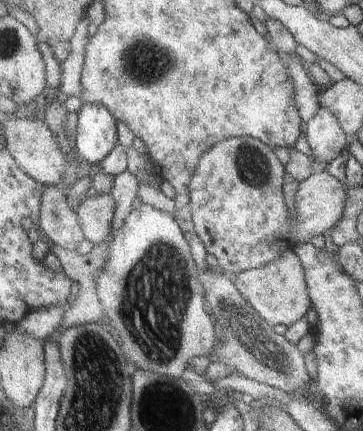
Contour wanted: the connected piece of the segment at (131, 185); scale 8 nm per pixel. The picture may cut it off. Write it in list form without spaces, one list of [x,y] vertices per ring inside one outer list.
[[[131,170],[125,171],[114,179],[114,190],[111,194],[116,199],[117,209],[114,219],[115,231],[126,224],[131,213],[131,205],[138,197],[141,180]]]

